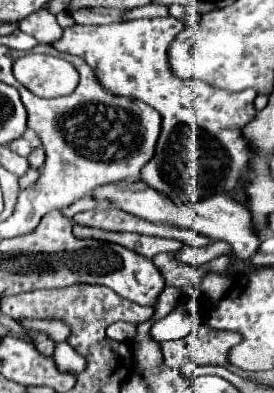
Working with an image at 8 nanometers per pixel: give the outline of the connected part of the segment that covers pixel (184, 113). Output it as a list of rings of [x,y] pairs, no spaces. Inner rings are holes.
[[[173,16],[129,20],[129,22],[119,22],[109,26],[73,24],[71,28],[65,28],[63,36],[55,40],[51,46],[59,48],[61,52],[85,58],[87,64],[95,68],[105,90],[111,90],[113,94],[121,94],[121,96],[139,98],[145,104],[159,110],[163,122],[161,122],[161,136],[157,140],[157,152],[155,152],[155,158],[141,170],[141,180],[177,202],[197,202],[211,194],[225,194],[233,190],[239,178],[243,176],[243,172],[247,170],[251,152],[245,138],[241,136],[241,128],[255,118],[253,100],[257,96],[257,90],[249,88],[249,90],[231,94],[231,92],[213,88],[201,80],[183,82],[175,78],[173,72],[169,70],[167,50],[181,30],[183,30],[183,22]]]

